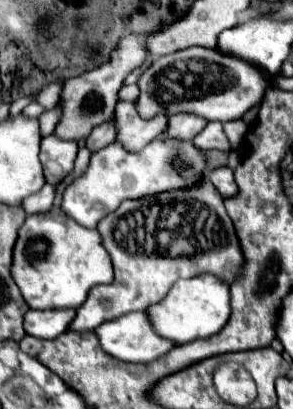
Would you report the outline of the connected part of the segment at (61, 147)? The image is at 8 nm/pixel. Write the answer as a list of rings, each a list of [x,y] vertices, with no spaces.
[[[48,135],[42,139],[40,161],[48,183],[60,183],[72,171],[76,151],[78,151],[76,141],[64,141],[54,135]]]

